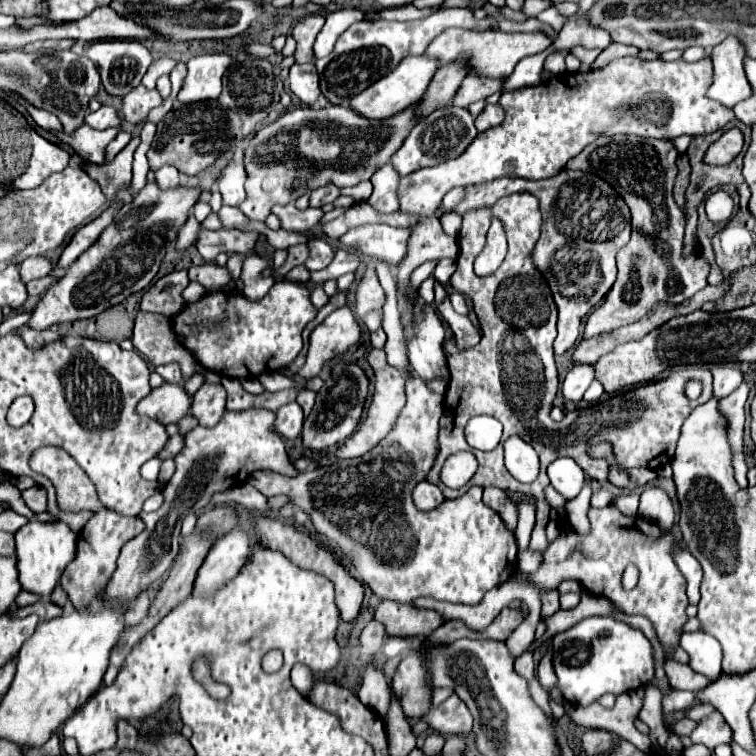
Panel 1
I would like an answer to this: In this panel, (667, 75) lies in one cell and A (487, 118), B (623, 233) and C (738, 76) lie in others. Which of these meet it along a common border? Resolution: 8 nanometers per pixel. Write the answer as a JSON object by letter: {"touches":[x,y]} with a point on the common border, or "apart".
{"A":{"touches":[502,120]},"B":{"touches":[515,176]},"C":{"touches":[710,86]}}

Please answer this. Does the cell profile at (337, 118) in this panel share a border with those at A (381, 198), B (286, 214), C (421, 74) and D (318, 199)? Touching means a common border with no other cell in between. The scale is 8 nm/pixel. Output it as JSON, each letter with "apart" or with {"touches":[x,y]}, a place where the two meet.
{"A":{"touches":[378,169]},"B":{"touches":[281,204]},"C":{"touches":[379,119]},"D":{"touches":[325,185]}}

